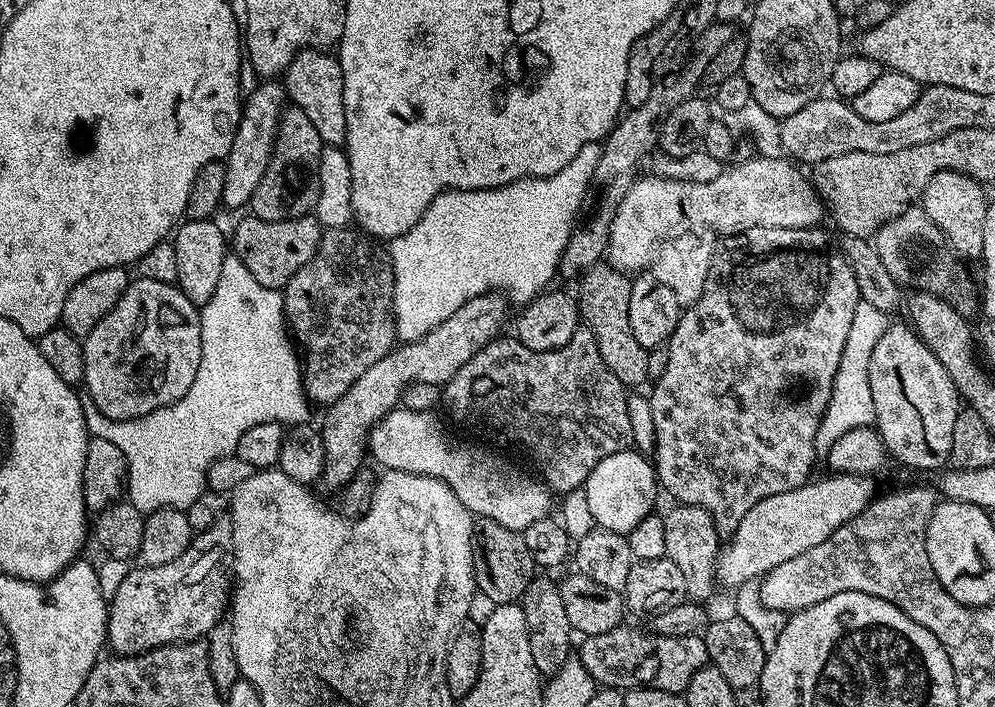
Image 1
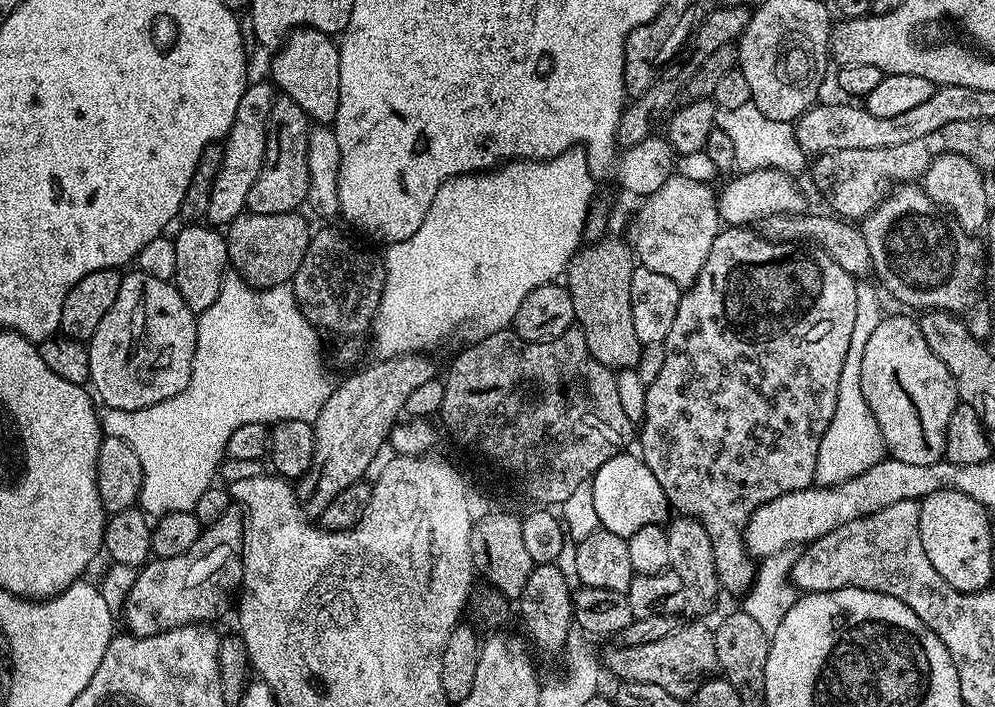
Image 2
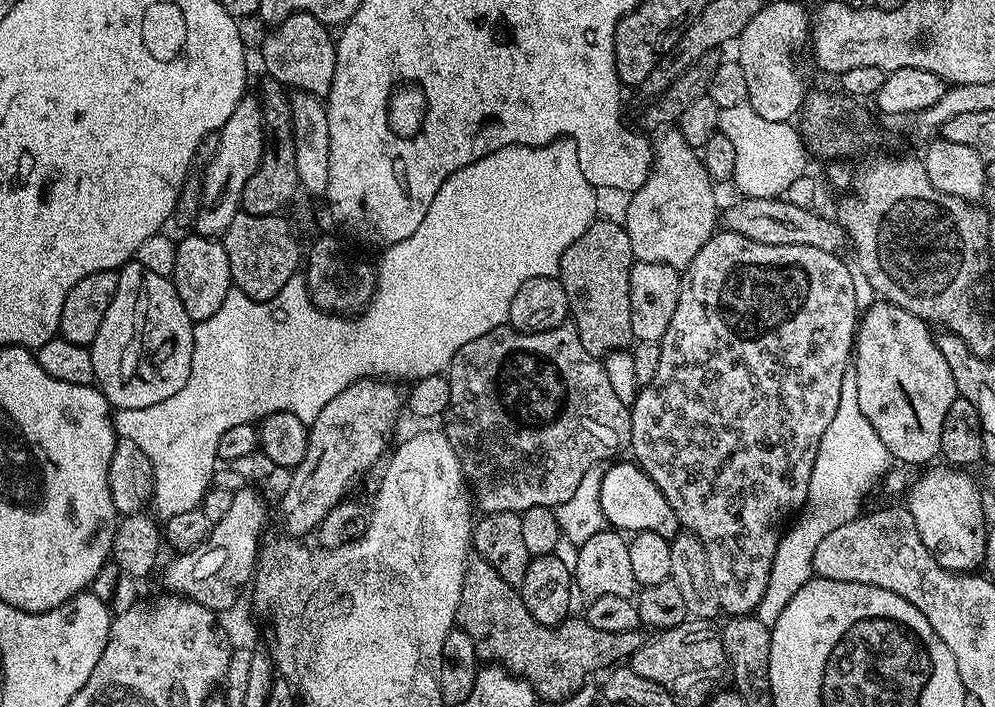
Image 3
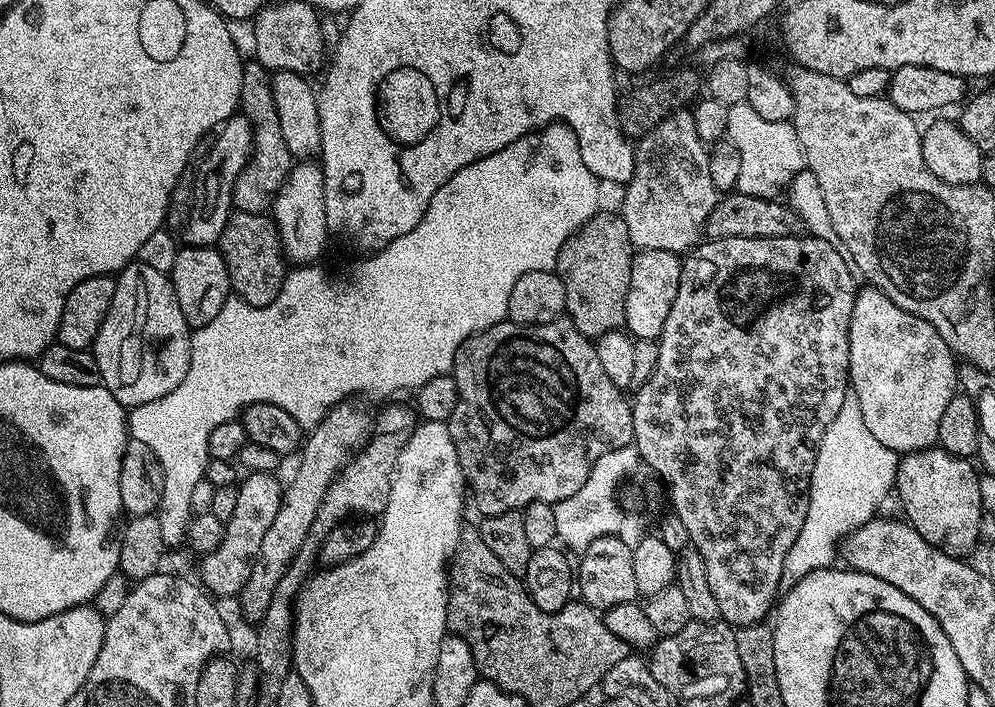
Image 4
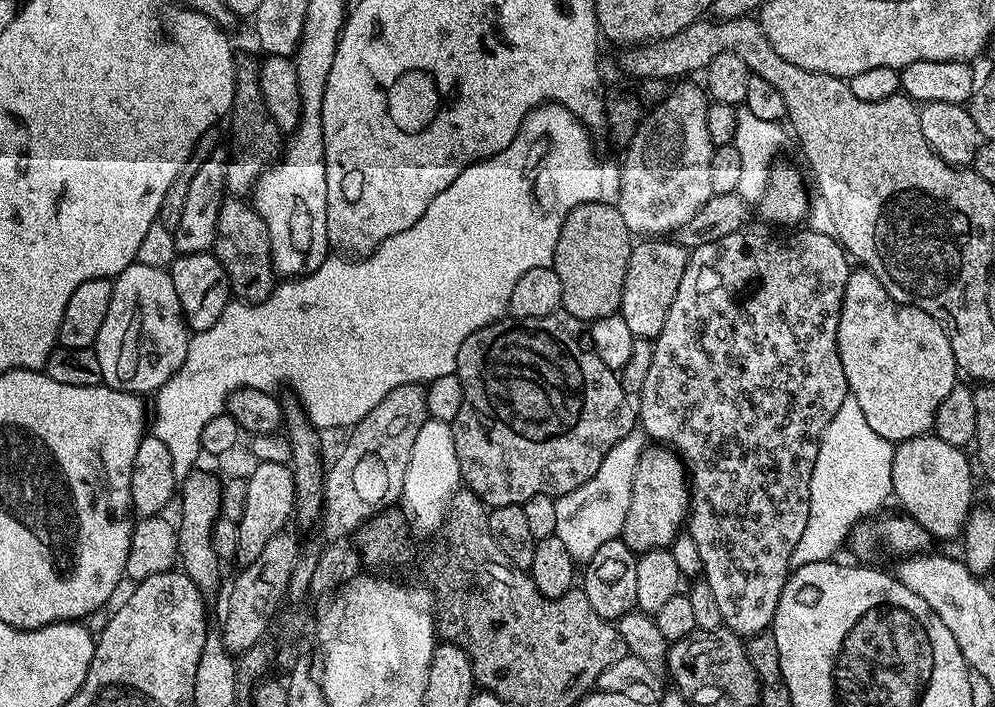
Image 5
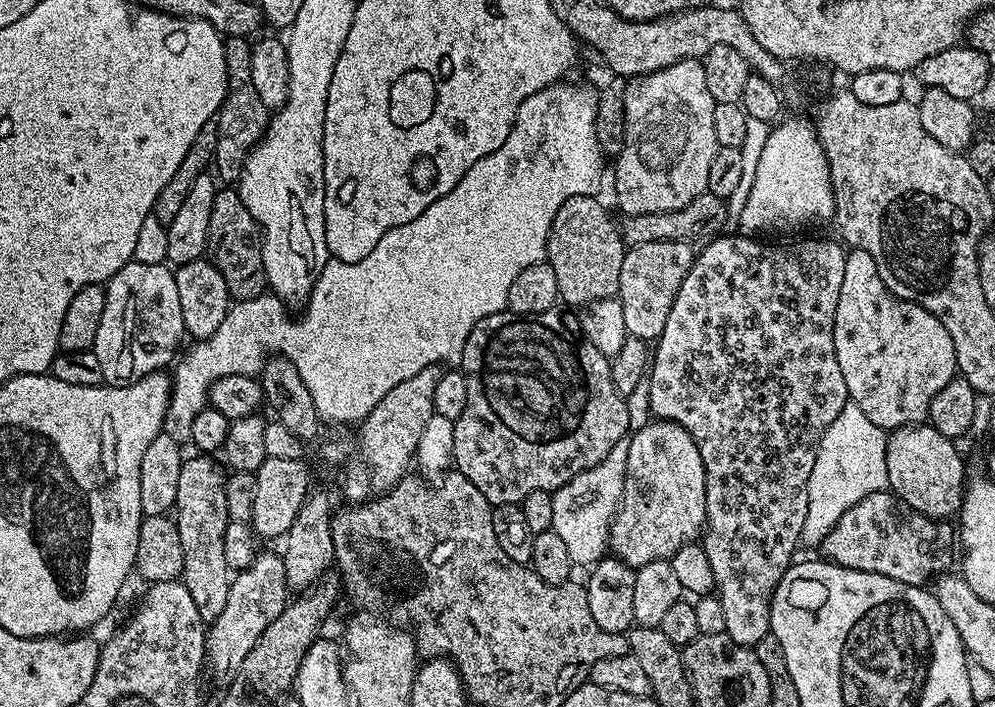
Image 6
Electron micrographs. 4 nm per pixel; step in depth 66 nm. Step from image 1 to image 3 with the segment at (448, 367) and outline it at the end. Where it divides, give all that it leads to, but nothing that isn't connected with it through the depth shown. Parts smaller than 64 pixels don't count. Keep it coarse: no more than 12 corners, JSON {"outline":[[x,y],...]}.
{"outline":[[359,380],[322,406],[280,500],[315,533],[381,463],[402,392]]}

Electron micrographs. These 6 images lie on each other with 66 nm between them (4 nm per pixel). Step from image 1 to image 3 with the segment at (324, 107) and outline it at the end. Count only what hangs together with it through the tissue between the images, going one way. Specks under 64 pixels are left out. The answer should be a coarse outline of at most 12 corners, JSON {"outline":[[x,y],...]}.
{"outline":[[290,14],[260,44],[264,72],[285,89],[327,97],[336,40]]}

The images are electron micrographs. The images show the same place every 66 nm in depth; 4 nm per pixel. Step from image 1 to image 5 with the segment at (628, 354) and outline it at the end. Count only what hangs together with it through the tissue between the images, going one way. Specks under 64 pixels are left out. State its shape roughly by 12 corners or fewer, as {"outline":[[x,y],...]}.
{"outline":[[615,203],[575,208],[551,267],[575,320],[617,315],[634,233]]}

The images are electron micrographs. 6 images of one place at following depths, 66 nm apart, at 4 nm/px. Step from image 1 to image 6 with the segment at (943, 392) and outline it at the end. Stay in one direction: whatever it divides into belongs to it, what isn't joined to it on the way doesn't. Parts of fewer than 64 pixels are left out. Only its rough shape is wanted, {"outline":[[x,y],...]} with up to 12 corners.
{"outline":[[846,255],[832,337],[849,401],[925,423],[958,372],[946,326]]}

